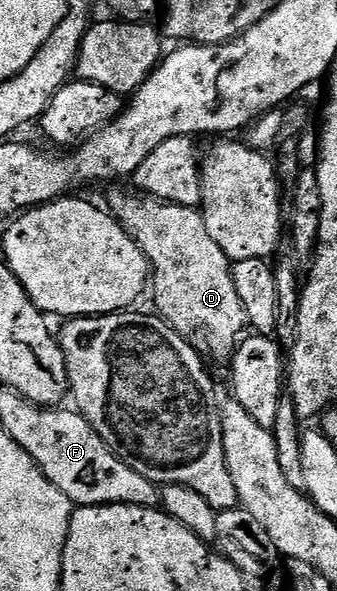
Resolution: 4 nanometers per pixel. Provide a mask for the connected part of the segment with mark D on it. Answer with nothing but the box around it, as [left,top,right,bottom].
[107,189,249,362]

